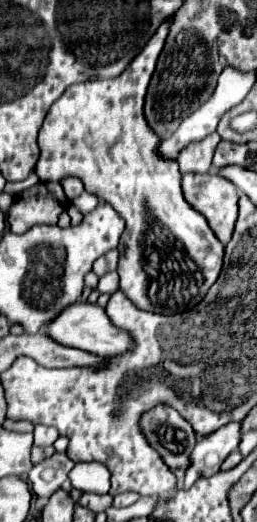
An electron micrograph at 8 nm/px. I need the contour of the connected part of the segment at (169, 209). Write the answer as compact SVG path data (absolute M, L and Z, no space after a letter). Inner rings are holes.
M165 21L141 53L127 65L127 69L113 79L93 79L85 83L75 83L55 101L49 109L43 127L39 131L41 157L37 161L37 175L41 181L59 181L65 175L77 175L83 179L85 189L97 193L99 199L109 203L121 219L125 219L125 231L119 243L119 287L133 301L137 309L173 315L193 309L217 281L223 265L223 243L215 237L205 217L199 215L181 193L181 173L173 159L159 155L161 137L149 129L143 115L143 103L151 73L155 69L157 57L163 49L169 21Z

